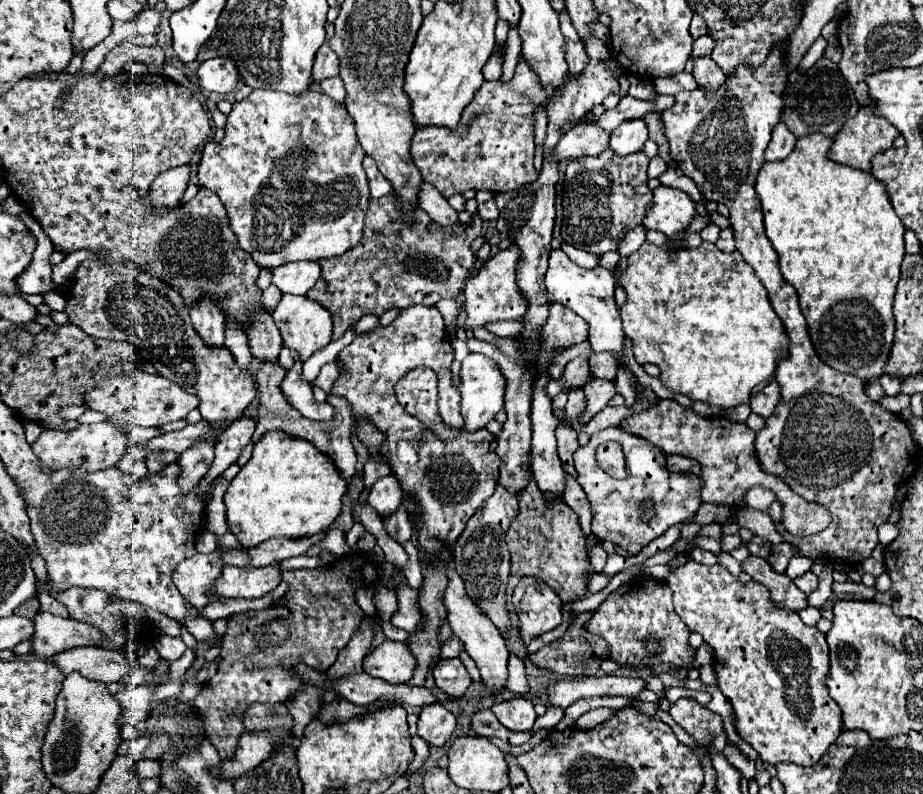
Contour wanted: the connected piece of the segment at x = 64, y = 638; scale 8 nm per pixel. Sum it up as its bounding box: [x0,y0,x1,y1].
[31,613,101,657]

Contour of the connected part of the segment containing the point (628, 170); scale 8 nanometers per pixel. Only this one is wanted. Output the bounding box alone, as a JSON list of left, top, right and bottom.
[561,147,653,255]

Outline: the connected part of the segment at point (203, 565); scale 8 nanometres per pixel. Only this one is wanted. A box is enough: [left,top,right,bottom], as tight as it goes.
[173,533,245,609]

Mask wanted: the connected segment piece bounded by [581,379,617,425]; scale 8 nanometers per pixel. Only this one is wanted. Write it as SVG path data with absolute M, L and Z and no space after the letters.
M589 379L583 391L587 397L587 407L585 407L585 413L581 415L581 425L587 425L603 407L607 407L607 401L617 391L615 391L615 383L605 379Z

